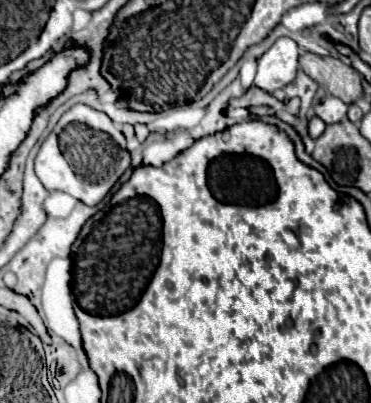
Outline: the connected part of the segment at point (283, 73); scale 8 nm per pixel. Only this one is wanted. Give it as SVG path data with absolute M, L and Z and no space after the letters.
M279 37L259 59L255 85L267 93L275 93L295 79L299 47L289 37Z

